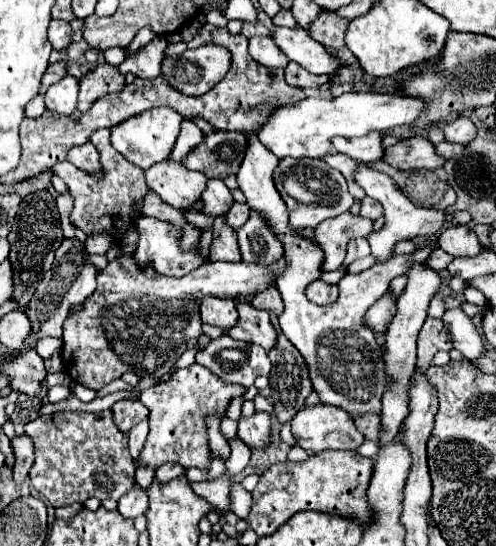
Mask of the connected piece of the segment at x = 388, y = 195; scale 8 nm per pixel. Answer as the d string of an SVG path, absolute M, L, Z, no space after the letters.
M362 165L356 175L354 175L354 181L366 191L368 197L376 199L382 203L384 207L384 227L376 233L372 233L368 237L368 243L370 243L370 249L372 249L372 257L376 257L378 263L386 263L388 259L394 257L394 245L398 241L406 241L406 239L412 239L412 237L428 237L430 233L436 235L444 221L446 221L446 213L444 211L434 211L434 209L422 209L422 207L414 207L410 203L410 199L398 189L398 185L384 173L378 173L366 165Z

